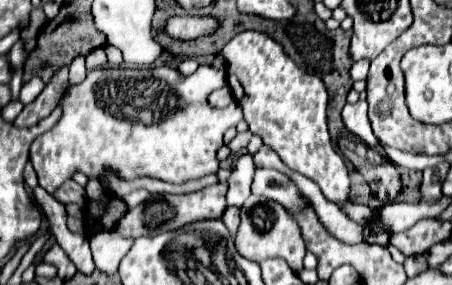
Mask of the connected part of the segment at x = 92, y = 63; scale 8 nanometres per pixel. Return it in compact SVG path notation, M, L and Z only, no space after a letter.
M97 48L97 50L89 52L89 56L87 56L87 70L105 68L105 66L107 66L107 56L105 56L103 48Z

